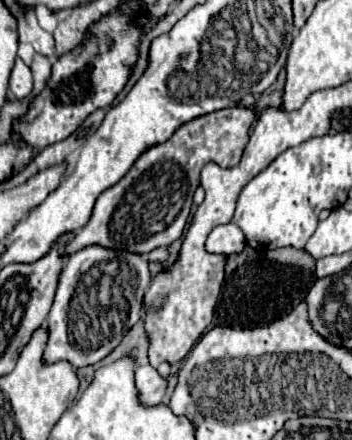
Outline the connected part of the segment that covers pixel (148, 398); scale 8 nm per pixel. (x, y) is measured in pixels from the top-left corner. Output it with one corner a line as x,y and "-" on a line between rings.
139,366
135,372
135,384
141,402
147,406
155,406
163,400
167,392
169,376
161,376
153,366

